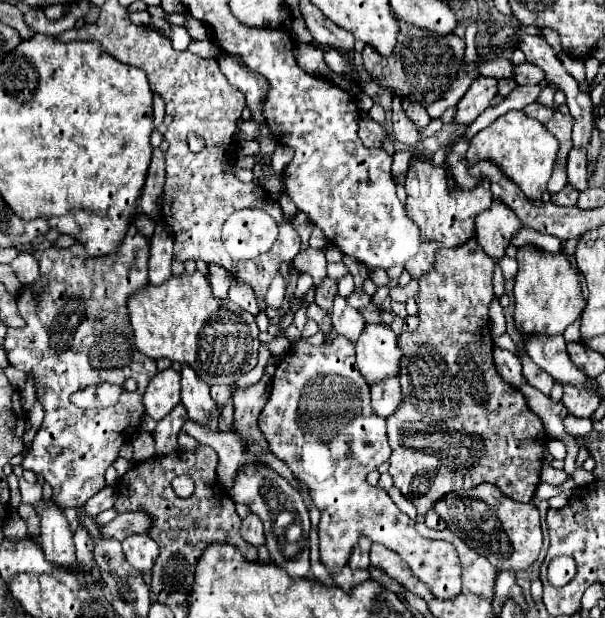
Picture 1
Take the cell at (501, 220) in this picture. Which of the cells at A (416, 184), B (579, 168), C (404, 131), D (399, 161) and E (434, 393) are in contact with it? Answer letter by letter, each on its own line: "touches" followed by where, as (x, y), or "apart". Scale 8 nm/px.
A: touches (481, 213)
B: apart
C: apart
D: apart
E: touches (484, 250)

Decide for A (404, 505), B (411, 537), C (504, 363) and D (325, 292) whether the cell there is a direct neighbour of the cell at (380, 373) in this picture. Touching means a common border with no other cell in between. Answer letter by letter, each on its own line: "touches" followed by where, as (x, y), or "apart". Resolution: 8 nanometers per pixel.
A: apart
B: touches (358, 366)
C: apart
D: apart

